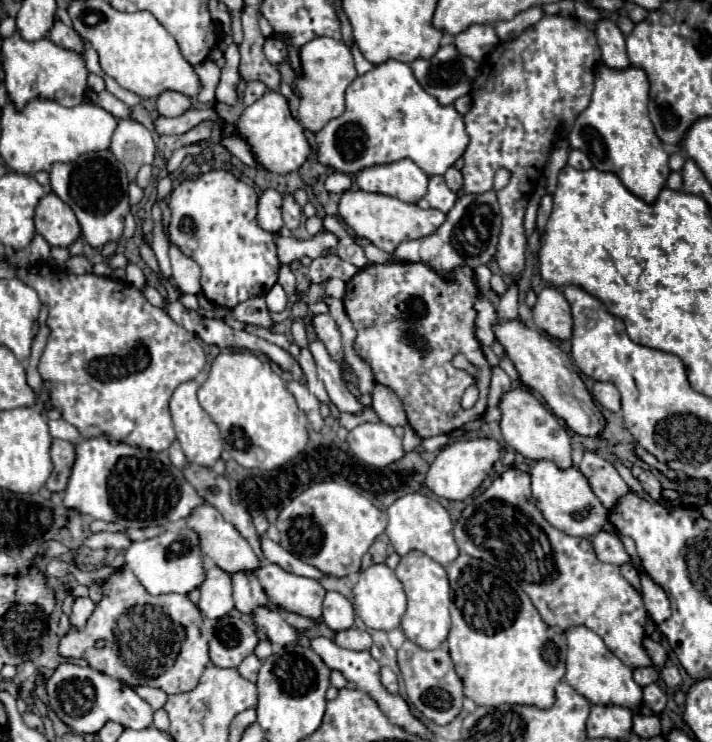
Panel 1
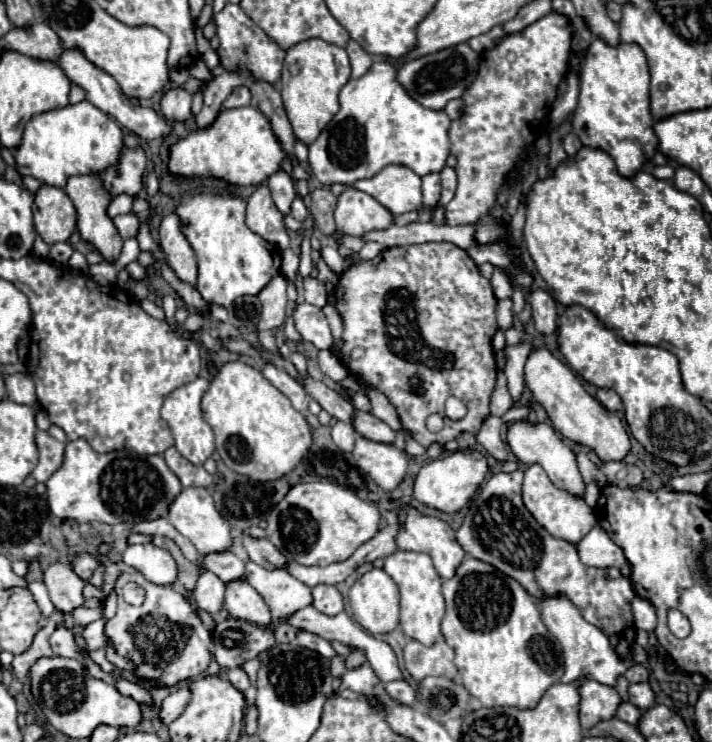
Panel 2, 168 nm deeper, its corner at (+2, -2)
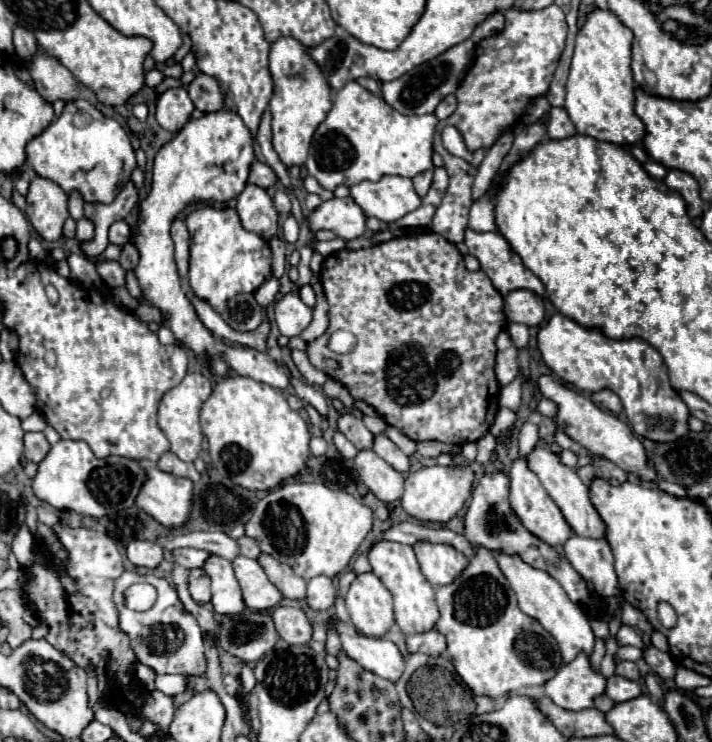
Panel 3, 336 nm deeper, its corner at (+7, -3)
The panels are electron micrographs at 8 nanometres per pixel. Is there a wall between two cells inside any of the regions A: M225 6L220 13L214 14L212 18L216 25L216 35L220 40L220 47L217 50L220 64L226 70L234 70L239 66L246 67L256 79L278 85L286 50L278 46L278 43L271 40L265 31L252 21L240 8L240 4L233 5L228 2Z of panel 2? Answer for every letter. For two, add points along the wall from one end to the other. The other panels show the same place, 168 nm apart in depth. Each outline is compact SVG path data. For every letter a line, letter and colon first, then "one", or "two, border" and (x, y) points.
A: one

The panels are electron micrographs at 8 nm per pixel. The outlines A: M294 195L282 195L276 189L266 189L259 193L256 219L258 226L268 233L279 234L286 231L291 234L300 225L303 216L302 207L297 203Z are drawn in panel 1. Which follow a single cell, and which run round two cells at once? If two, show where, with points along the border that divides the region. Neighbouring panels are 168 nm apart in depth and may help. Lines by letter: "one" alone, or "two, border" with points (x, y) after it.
A: two, border (283, 197), (280, 211), (284, 230)

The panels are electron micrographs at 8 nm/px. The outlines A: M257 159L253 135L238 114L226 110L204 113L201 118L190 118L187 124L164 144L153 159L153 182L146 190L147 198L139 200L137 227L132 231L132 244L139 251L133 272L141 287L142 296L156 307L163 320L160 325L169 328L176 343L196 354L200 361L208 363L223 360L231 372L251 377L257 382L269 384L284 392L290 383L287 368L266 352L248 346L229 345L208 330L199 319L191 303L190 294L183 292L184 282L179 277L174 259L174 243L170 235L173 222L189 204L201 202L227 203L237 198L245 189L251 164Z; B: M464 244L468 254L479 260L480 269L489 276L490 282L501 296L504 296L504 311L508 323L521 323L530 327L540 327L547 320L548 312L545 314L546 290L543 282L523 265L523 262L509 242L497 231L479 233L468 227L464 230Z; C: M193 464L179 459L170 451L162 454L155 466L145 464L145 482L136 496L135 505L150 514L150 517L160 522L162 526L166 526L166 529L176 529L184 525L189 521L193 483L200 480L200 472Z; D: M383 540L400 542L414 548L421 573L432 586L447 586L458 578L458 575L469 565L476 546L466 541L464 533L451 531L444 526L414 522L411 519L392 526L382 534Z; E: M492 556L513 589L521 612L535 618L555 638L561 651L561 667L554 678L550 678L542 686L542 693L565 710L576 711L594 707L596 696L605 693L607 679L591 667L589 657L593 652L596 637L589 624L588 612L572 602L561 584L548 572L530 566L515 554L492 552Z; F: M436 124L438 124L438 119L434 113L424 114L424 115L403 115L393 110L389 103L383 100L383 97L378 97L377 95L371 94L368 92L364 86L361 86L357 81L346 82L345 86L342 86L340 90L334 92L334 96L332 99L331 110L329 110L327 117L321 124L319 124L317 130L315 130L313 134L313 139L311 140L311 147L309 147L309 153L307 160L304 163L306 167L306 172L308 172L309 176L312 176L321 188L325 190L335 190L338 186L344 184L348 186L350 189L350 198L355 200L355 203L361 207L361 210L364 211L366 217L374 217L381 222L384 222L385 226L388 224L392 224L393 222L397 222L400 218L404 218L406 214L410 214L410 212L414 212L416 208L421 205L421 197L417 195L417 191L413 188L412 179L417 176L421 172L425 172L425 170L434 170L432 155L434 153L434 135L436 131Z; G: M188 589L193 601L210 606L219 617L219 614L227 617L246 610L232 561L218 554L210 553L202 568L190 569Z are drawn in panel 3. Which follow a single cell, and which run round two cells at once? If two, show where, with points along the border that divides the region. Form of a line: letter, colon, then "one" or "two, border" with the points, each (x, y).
A: one
B: two, border (504, 296), (512, 289), (524, 288), (530, 289), (544, 298)
C: two, border (154, 466), (169, 473), (186, 477), (192, 483)
D: two, border (412, 546), (418, 541), (447, 543), (452, 545), (467, 559)
E: two, border (589, 655), (586, 652), (580, 652), (570, 661), (562, 663)
F: two, border (411, 179), (403, 175), (387, 174), (382, 175), (376, 181), (360, 181), (349, 188)
G: two, border (202, 568), (209, 578), (211, 594), (209, 605)

